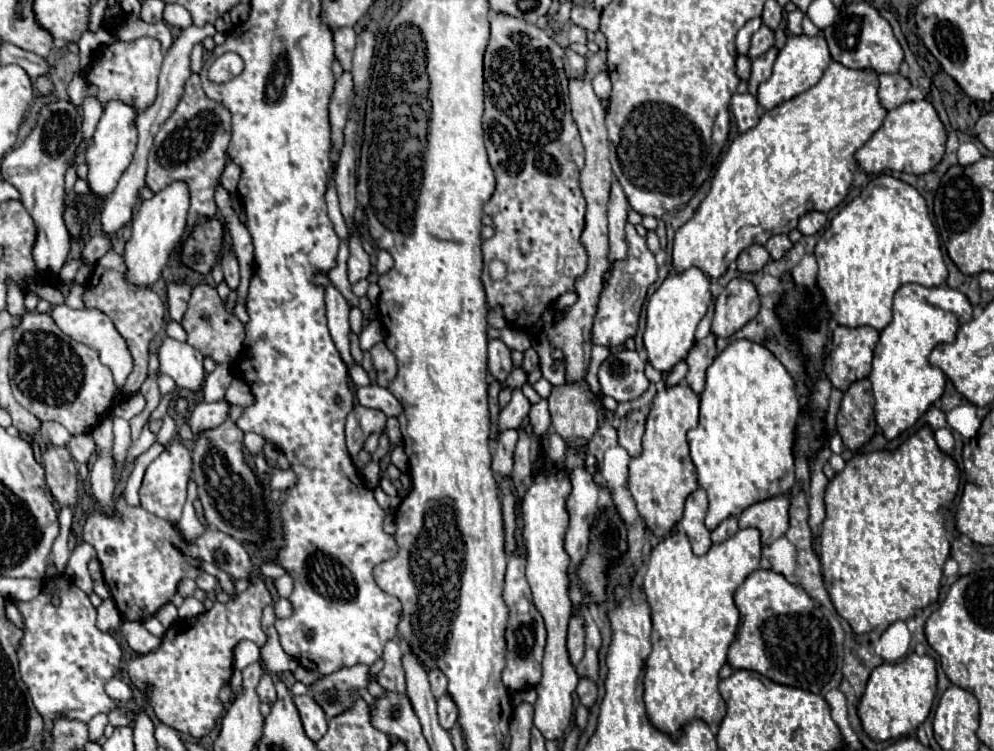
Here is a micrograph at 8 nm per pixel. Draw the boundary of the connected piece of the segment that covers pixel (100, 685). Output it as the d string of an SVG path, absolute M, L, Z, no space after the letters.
M67 578L49 584L49 590L59 596L59 606L51 604L51 594L47 592L29 602L17 602L17 608L25 618L25 636L19 648L19 672L29 686L39 714L47 720L77 718L89 722L101 712L109 714L115 708L127 708L127 712L137 718L143 708L135 700L113 700L105 692L105 684L119 668L121 648L111 634L101 632L95 626L97 610L89 602L89 596Z

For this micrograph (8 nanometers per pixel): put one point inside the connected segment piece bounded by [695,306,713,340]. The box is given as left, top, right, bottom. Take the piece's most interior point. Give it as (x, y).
(704, 328)

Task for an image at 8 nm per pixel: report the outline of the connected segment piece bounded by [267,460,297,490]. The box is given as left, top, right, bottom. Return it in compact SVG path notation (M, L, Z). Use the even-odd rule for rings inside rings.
M267 460L267 464L271 466L271 476L269 476L269 488L277 488L277 490L285 490L285 488L289 488L289 486L293 486L295 484L295 474L291 472L291 470L281 470L281 468L277 468L277 462L273 462L273 460Z

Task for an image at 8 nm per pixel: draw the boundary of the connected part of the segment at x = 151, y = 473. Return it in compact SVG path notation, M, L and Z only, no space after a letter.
M179 440L171 442L165 448L165 452L149 464L149 468L145 472L145 478L143 478L143 484L141 484L141 490L139 490L141 506L145 510L149 510L151 514L177 524L179 518L181 518L183 504L187 500L187 480L189 480L191 472L193 472L193 462L191 462L189 450Z

